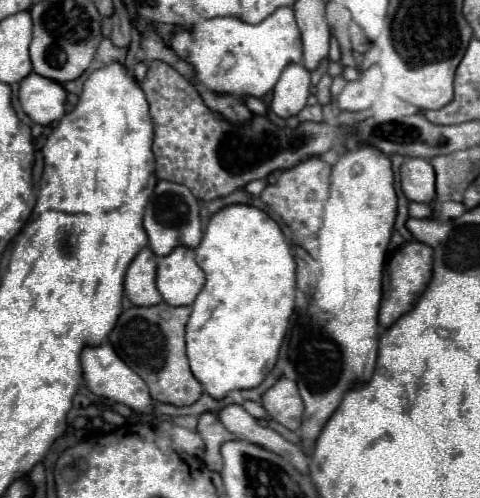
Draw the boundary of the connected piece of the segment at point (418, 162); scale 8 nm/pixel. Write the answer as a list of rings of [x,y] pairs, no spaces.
[[[406,159],[402,169],[402,191],[410,201],[432,203],[436,199],[436,173],[426,159]]]

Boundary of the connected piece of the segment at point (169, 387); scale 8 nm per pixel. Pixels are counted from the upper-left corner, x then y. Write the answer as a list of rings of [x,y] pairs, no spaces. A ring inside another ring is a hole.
[[[166,303],[154,307],[130,307],[118,317],[116,327],[108,335],[108,341],[120,359],[146,381],[152,399],[176,407],[194,405],[202,395],[202,385],[192,375],[186,359],[184,329],[190,311],[190,307],[170,307]],[[160,311],[168,311],[168,319],[164,319]]]

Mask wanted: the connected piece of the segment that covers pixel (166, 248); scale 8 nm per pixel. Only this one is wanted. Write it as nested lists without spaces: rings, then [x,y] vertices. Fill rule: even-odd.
[[[158,181],[154,193],[150,195],[154,199],[146,205],[144,215],[144,229],[150,239],[150,249],[158,255],[170,255],[176,247],[190,247],[196,249],[202,239],[202,225],[200,225],[200,213],[198,213],[198,201],[190,193],[188,187],[182,187],[180,183],[170,181]]]

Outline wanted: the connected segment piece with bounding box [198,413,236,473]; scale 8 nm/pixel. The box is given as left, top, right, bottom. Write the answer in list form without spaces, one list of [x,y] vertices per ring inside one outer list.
[[[202,413],[202,415],[198,417],[198,435],[200,435],[200,433],[202,433],[202,441],[204,441],[204,445],[206,445],[204,461],[206,461],[206,465],[208,465],[212,471],[220,473],[220,471],[222,471],[220,447],[222,447],[222,443],[234,441],[236,437],[222,427],[222,423],[220,423],[218,417],[216,417],[216,413]]]

